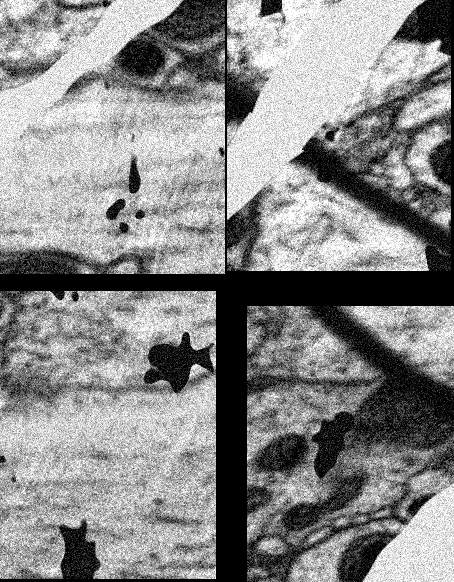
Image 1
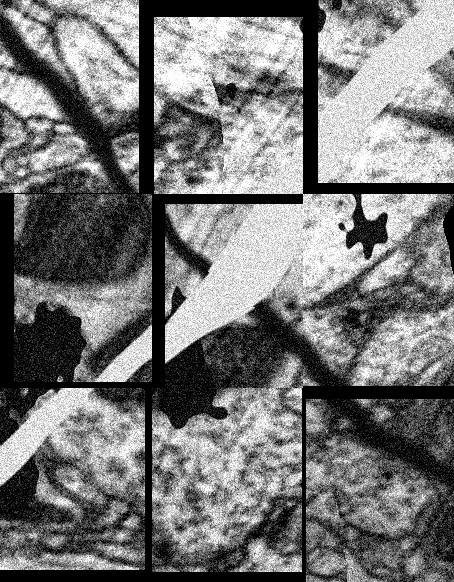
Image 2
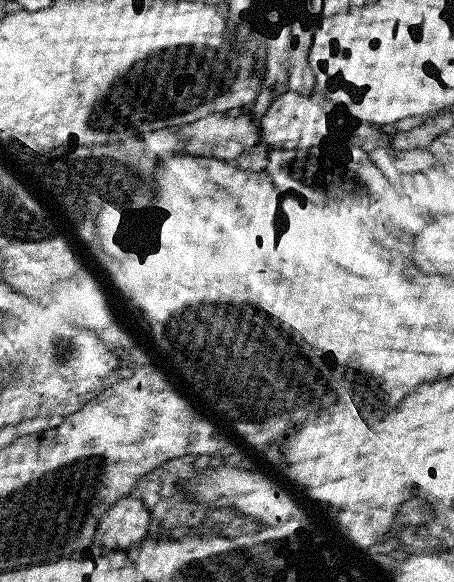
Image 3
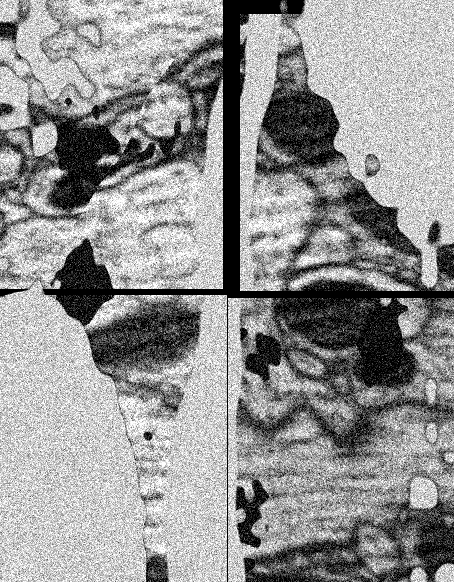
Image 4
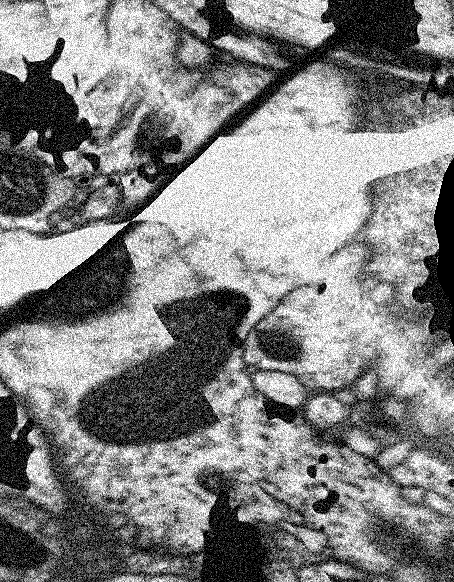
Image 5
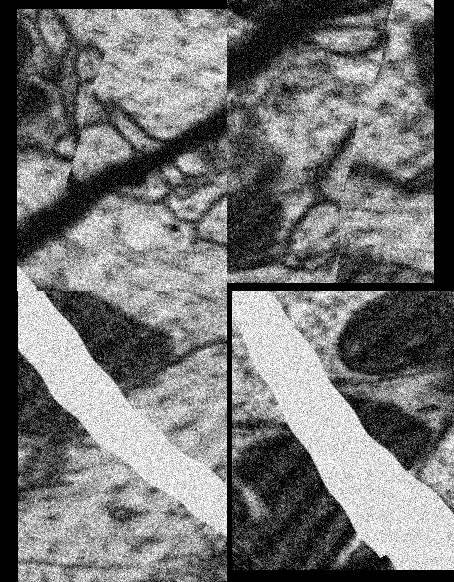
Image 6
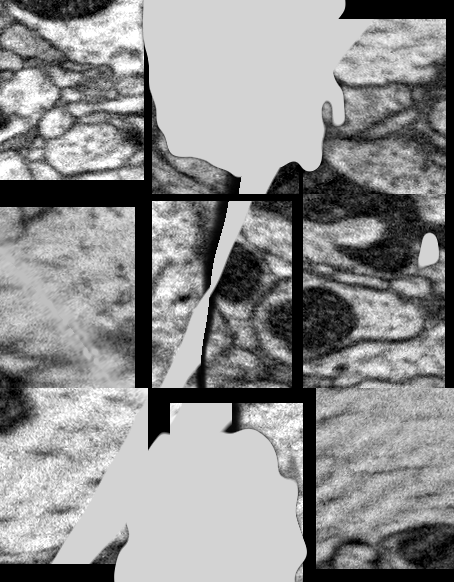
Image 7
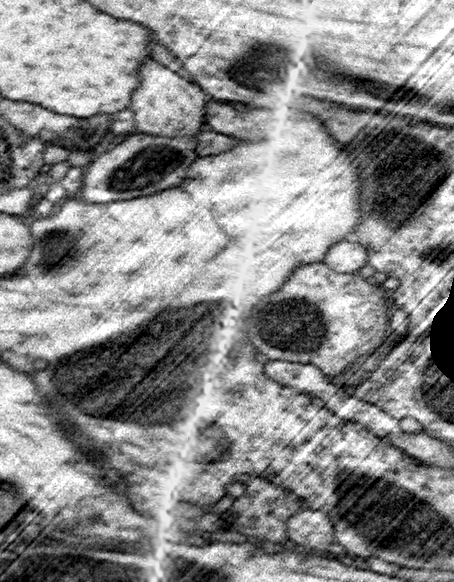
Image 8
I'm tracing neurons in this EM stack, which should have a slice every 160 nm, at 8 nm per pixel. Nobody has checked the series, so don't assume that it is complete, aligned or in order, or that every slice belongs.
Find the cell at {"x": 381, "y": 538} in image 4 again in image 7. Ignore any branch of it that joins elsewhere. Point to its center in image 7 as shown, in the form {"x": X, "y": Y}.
{"x": 357, "y": 561}

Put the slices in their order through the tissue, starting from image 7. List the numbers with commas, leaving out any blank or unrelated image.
7, 1, 4, 6, 3, 8, 5, 2

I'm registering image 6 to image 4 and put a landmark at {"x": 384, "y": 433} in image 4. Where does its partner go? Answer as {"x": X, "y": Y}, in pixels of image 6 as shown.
{"x": 268, "y": 104}

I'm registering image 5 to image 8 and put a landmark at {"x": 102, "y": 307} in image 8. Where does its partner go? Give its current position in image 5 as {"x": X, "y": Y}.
{"x": 121, "y": 336}

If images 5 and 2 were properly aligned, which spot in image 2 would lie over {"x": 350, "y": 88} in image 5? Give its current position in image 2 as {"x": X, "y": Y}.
{"x": 399, "y": 147}

